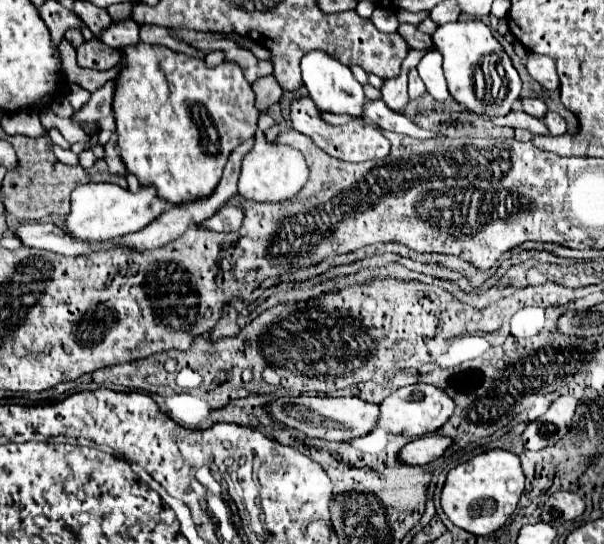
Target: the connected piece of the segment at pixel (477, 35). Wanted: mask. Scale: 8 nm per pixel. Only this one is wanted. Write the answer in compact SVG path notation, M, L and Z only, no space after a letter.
M456 21L456 23L446 23L446 25L440 25L436 29L436 33L432 35L432 43L438 47L438 51L442 53L444 57L444 75L446 75L446 81L448 81L448 91L452 95L452 99L460 105L464 105L470 113L476 113L476 115L486 115L486 117L498 117L498 115L506 115L510 109L512 109L512 103L520 99L520 91L522 91L522 81L518 77L518 73L514 71L514 67L510 65L502 65L506 69L506 97L498 103L482 103L482 99L476 97L476 91L474 91L474 73L476 69L480 67L480 61L486 57L486 55L498 55L500 63L502 61L510 61L510 57L506 55L506 51L502 49L502 45L494 39L492 31L488 25L480 23L480 21Z

